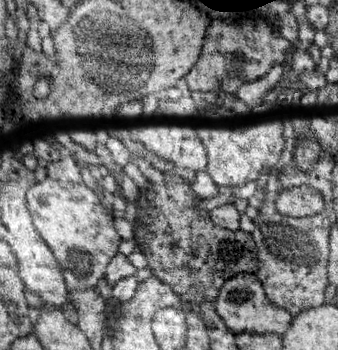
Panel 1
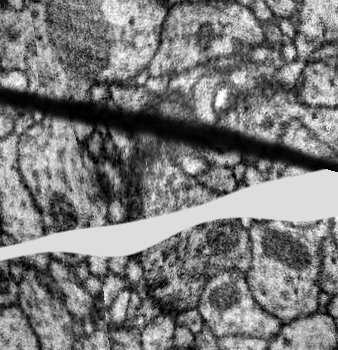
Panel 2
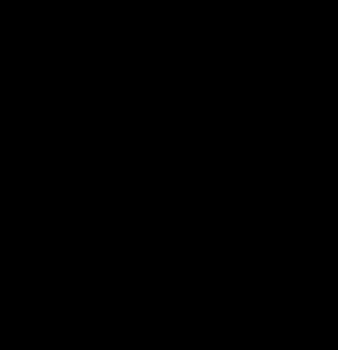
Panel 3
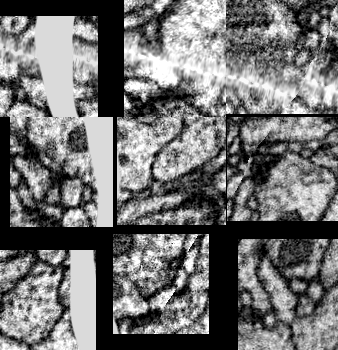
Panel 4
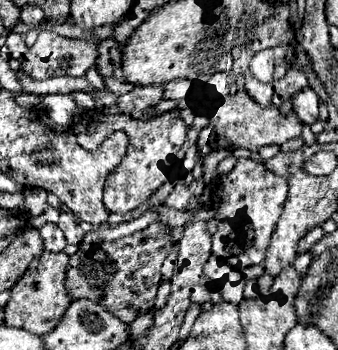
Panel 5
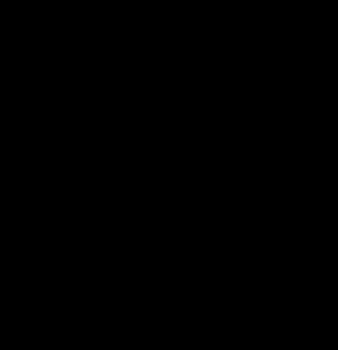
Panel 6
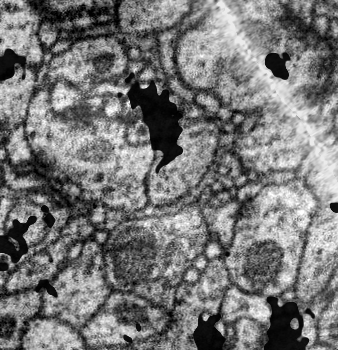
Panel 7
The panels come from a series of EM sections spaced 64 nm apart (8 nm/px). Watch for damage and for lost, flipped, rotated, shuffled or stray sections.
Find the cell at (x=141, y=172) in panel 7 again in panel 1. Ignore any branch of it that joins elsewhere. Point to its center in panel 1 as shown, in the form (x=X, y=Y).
(x=251, y=135)

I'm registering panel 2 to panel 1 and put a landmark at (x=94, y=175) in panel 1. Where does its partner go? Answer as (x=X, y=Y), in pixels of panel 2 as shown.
(x=94, y=134)

